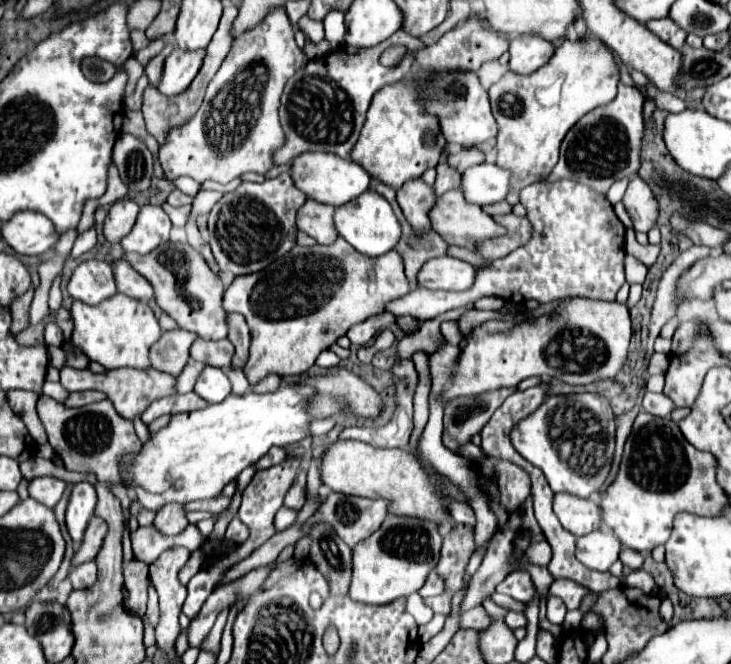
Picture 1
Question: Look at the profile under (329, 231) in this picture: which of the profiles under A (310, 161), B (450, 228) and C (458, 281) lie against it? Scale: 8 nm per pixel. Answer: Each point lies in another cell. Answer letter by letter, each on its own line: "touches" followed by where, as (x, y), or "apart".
A: touches (321, 202)
B: apart
C: apart

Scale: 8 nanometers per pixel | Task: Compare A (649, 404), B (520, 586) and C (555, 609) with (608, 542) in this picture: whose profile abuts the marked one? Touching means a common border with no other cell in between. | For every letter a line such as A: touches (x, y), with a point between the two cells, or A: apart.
A: apart
B: apart
C: apart

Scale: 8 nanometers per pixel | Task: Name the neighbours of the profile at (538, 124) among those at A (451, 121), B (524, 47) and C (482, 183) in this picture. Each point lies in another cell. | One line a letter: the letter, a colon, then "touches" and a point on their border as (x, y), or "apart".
A: touches (493, 116)
B: touches (538, 68)
C: touches (506, 169)

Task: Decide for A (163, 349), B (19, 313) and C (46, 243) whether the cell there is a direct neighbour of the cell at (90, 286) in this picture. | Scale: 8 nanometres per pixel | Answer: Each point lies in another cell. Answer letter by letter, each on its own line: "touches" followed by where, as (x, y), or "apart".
A: apart
B: apart
C: apart

